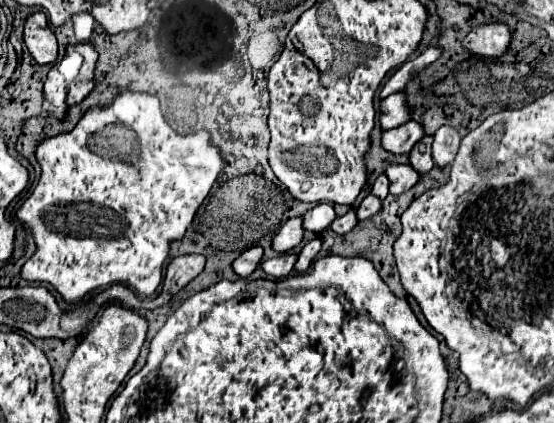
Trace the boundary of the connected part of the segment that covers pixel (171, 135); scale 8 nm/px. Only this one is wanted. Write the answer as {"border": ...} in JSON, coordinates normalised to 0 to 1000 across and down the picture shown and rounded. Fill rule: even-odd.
{"border":[[[222,215],[218,225],[211,225],[211,234],[204,239],[204,248],[197,248],[197,253],[164,253],[146,277],[146,286],[135,296],[135,305],[128,314],[114,314],[114,319],[103,319],[96,329],[81,329],[67,348],[67,376],[70,376],[70,390],[74,390],[74,423],[70,423],[63,452],[56,456],[56,466],[42,480],[42,489],[31,504],[31,513],[56,537],[60,560],[63,560],[63,574],[67,574],[67,593],[42,626],[38,655],[49,660],[49,664],[56,664],[56,669],[60,669],[60,660],[70,660],[70,664],[88,669],[121,716],[146,712],[161,688],[179,683],[179,678],[190,678],[190,674],[204,674],[204,669],[218,669],[218,674],[240,683],[251,702],[273,702],[283,688],[287,669],[291,669],[291,636],[294,636],[294,617],[305,603],[309,570],[319,570],[319,565],[327,565],[334,556],[338,537],[348,522],[352,499],[359,494],[359,485],[374,466],[377,447],[384,442],[384,433],[388,433],[388,423],[392,423],[392,414],[395,414],[395,404],[403,395],[399,357],[388,343],[381,343],[374,310],[356,310],[348,319],[330,319],[330,324],[319,319],[301,296],[289,262],[287,234],[280,225],[244,220],[244,215]]]}

